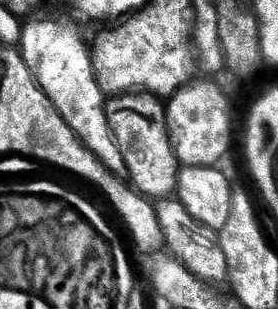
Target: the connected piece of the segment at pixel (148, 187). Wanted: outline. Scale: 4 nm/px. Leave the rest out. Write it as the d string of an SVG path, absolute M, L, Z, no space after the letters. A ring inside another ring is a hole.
M133 92L113 97L107 107L108 123L114 140L120 146L124 168L131 185L151 200L173 197L177 193L176 185L180 180L182 164L176 158L168 135L165 103L159 97Z

